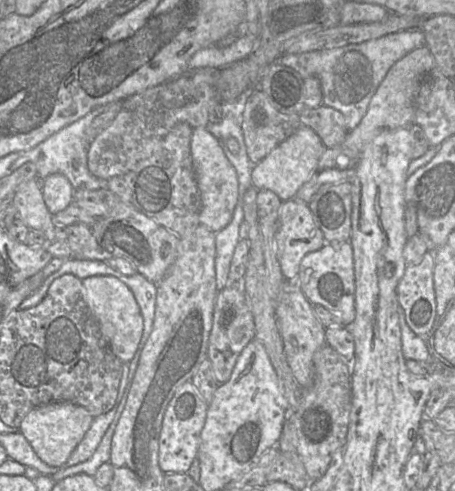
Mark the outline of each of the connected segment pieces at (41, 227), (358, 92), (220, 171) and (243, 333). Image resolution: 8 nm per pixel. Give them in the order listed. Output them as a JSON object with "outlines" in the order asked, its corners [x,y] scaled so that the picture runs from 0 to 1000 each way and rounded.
{"outlines":[[[[84,365],[51,375],[33,393],[26,415],[37,426],[40,444],[66,468],[92,473],[103,495],[123,491],[116,438],[97,411]]],[[[897,59],[743,98],[622,110],[613,126],[651,143],[668,161],[697,157],[710,187],[710,214],[745,224],[758,236],[765,263],[776,265],[802,236],[820,193],[859,134],[932,92],[930,63]]],[[[453,261],[424,263],[418,303],[444,418],[440,456],[468,473],[481,473],[508,452],[514,428],[525,413],[521,350],[492,312],[488,289]]],[[[495,582],[475,603],[455,713],[473,770],[484,782],[503,774],[527,719],[560,690],[560,682],[558,648],[543,619],[538,595],[512,582]]]]}

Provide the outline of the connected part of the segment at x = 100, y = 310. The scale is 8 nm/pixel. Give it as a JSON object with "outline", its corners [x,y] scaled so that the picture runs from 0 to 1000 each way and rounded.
{"outline":[[[198,562],[180,570],[185,609],[193,629],[211,652],[224,684],[248,721],[270,739],[297,723],[314,676],[314,648],[290,593],[251,562]]]}

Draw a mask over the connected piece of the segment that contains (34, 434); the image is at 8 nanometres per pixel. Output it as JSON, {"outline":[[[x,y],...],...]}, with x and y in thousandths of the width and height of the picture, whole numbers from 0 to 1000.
{"outline":[[[112,819],[70,833],[40,878],[59,894],[81,929],[103,947],[138,947],[196,874],[204,847],[185,829],[156,819]]]}

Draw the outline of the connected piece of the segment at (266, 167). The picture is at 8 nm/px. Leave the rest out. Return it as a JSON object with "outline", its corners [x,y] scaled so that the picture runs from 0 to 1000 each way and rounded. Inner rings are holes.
{"outline":[[[662,255],[637,279],[607,297],[554,344],[554,375],[567,387],[593,387],[620,409],[651,401],[657,383],[675,369],[719,299],[681,259]]]}

